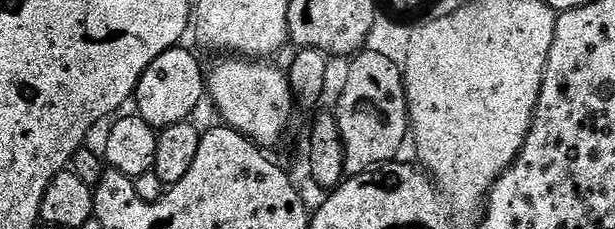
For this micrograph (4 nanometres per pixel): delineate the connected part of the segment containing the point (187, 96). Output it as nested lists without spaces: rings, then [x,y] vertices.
[[[176,47],[165,51],[161,55],[157,55],[157,59],[153,59],[153,63],[149,63],[149,67],[141,75],[141,79],[135,88],[133,98],[134,112],[145,123],[149,123],[158,131],[169,127],[173,123],[181,123],[188,120],[192,115],[191,112],[205,101],[205,69],[199,66],[199,61],[184,47]]]

